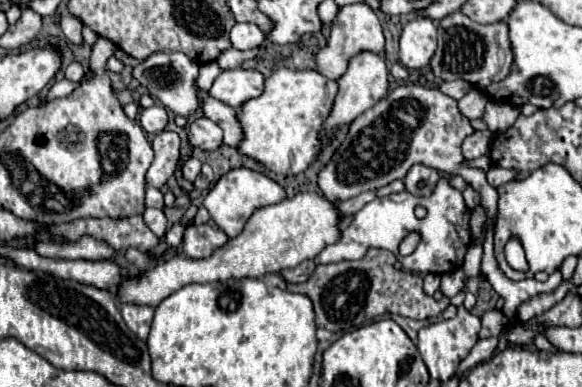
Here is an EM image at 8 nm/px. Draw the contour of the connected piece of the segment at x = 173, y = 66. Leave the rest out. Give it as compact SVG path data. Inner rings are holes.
M154 52L154 56L148 56L144 62L132 68L132 78L138 80L140 86L146 86L152 98L158 98L166 108L170 108L174 114L188 116L190 112L200 108L198 90L196 90L196 76L198 76L198 64L192 62L182 52Z

